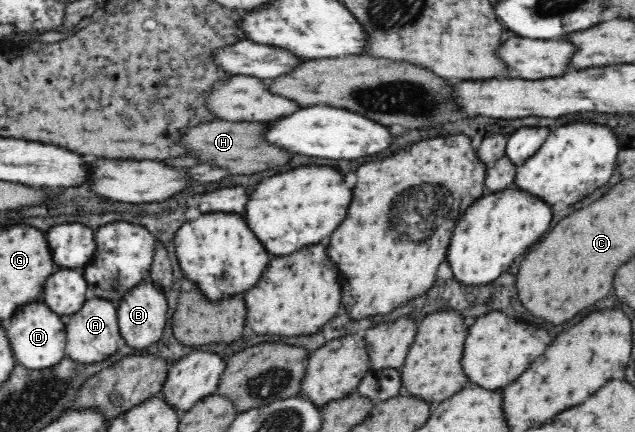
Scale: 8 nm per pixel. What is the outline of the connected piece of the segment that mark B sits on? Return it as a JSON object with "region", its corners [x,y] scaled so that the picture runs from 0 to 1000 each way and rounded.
{"region":[[[238,644],[209,662],[184,706],[189,775],[198,796],[214,810],[228,810],[247,792],[263,755],[263,692],[255,664],[247,662]]]}

